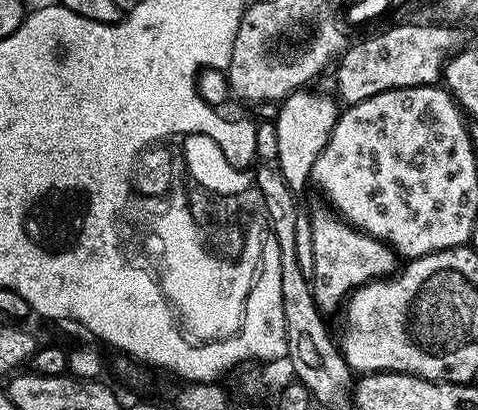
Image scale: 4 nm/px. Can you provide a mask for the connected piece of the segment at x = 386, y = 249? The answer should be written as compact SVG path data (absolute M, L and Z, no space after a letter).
M335 208L316 209L312 213L312 237L310 233L310 273L314 278L314 292L317 305L324 307L336 305L340 300L347 298L349 294L367 285L370 281L378 281L395 274L398 269L396 265L396 253L387 240L373 237L371 233L364 232L355 224L349 223Z

